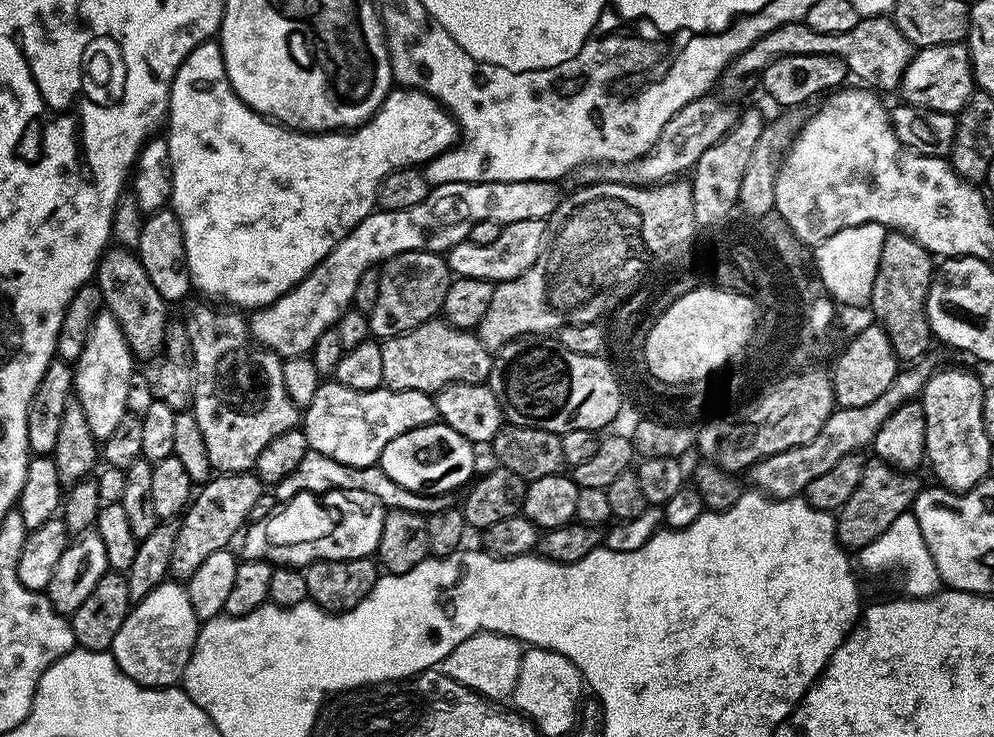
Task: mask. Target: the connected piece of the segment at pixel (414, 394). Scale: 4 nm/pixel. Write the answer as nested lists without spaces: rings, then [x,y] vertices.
[[[335,382],[321,383],[320,389],[314,394],[310,406],[302,412],[302,431],[308,439],[308,446],[312,452],[322,454],[339,464],[351,468],[371,468],[377,463],[382,450],[398,434],[420,428],[423,424],[433,423],[437,419],[436,401],[427,392],[418,390],[398,390],[381,386],[374,390],[350,390],[346,386]]]

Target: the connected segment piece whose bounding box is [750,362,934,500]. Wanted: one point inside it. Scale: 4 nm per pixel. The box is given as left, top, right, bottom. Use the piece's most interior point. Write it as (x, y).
(786, 474)

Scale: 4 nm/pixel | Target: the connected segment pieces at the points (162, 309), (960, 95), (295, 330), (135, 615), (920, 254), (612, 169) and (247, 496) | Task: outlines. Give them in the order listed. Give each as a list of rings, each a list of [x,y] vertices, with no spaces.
[[[123,246],[109,247],[96,263],[94,283],[100,290],[103,307],[118,322],[133,357],[155,357],[168,332],[169,305],[160,297],[158,290],[154,290],[154,282],[150,282],[146,275],[139,255]]]
[[[961,42],[919,49],[902,74],[898,95],[905,104],[956,114],[972,97],[973,91],[972,59],[967,43]]]
[[[449,180],[440,182],[429,191],[425,200],[418,206],[410,206],[406,210],[386,212],[374,210],[356,229],[343,236],[332,248],[332,253],[316,265],[299,284],[291,288],[285,296],[280,296],[265,308],[255,309],[248,320],[248,330],[259,344],[269,348],[281,358],[301,356],[311,353],[316,339],[323,332],[333,327],[345,310],[353,303],[354,290],[358,280],[366,269],[379,265],[400,252],[435,252],[445,253],[455,244],[468,239],[468,231],[482,220],[498,222],[501,226],[522,222],[523,220],[544,220],[560,204],[560,192],[555,183],[547,180],[490,180],[487,182],[469,182],[466,180]]]
[[[169,578],[154,586],[146,598],[133,603],[126,622],[122,622],[122,630],[114,634],[110,651],[120,669],[143,688],[171,688],[184,679],[186,662],[190,662],[200,626],[194,606],[190,606],[187,587]]]
[[[892,230],[884,237],[882,254],[876,261],[876,277],[874,286],[870,293],[870,305],[877,321],[884,327],[890,338],[890,346],[894,346],[897,357],[904,362],[916,362],[928,348],[928,343],[933,343],[934,337],[928,319],[926,318],[926,298],[932,285],[932,274],[934,271],[934,257],[927,248],[923,248],[915,238],[908,236],[905,232]]]
[[[705,94],[699,100],[692,100],[658,134],[658,142],[650,146],[650,150],[639,160],[627,160],[621,164],[609,164],[607,162],[593,162],[585,164],[579,169],[578,175],[584,184],[605,185],[610,183],[645,185],[647,182],[664,182],[671,178],[679,177],[695,168],[698,158],[706,154],[706,150],[718,142],[736,122],[737,109],[731,103],[721,103],[719,99],[711,100],[711,95]]]
[[[252,470],[213,475],[212,479],[193,495],[179,517],[174,550],[170,553],[169,573],[177,581],[186,582],[194,574],[194,570],[198,570],[198,566],[202,566],[202,562],[206,562],[206,558],[214,554],[214,550],[228,548],[236,536],[236,531],[238,536],[245,527],[249,519],[247,516],[251,514],[252,507],[259,502],[264,491],[264,481]]]

